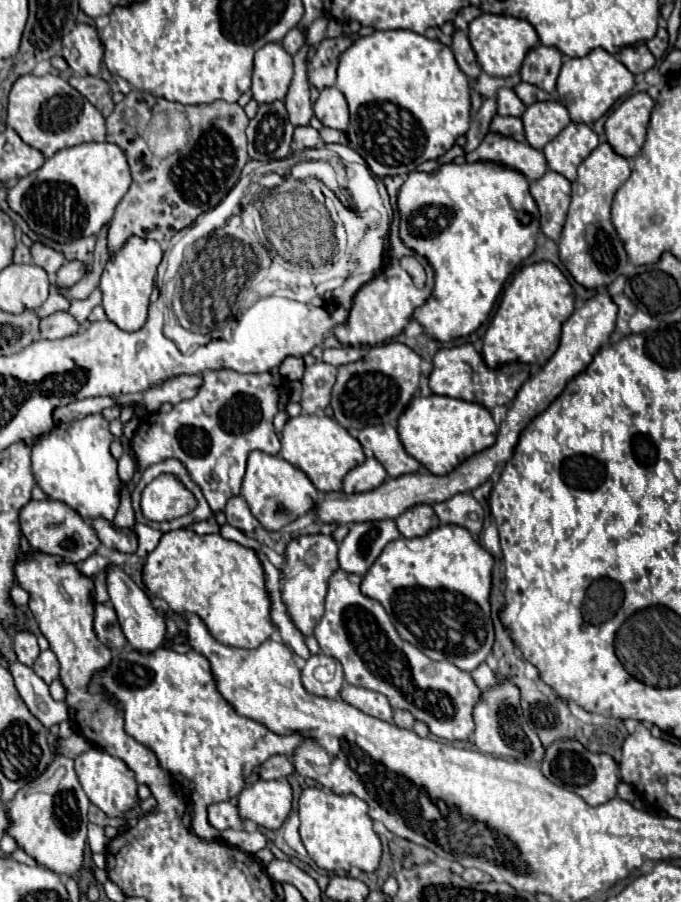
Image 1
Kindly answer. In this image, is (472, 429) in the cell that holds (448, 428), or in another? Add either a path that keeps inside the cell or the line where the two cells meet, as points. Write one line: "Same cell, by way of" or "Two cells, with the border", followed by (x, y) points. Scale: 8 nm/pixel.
Same cell, by way of (461, 422), (470, 434)

